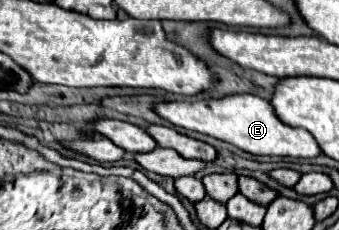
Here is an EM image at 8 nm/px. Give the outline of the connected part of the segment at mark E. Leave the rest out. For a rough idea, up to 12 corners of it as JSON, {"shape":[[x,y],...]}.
{"shape":[[252,94],[160,102],[176,126],[254,156],[316,158],[318,142]]}

